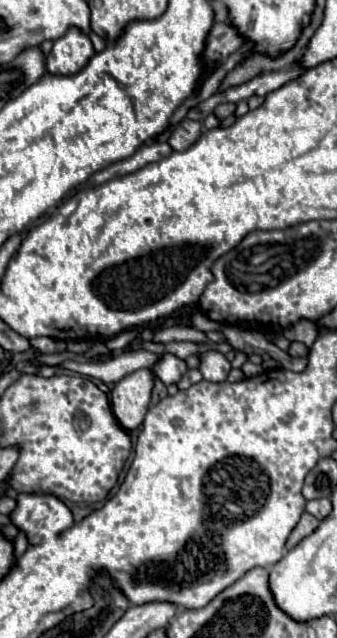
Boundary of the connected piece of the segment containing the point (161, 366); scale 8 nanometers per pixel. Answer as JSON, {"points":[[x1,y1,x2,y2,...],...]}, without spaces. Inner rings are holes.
{"points":[[162,353,160,359,156,361,156,365,152,367,154,375,168,387,172,383,178,383,182,379,182,375,188,371,188,365,184,359,172,355,172,353]]}

